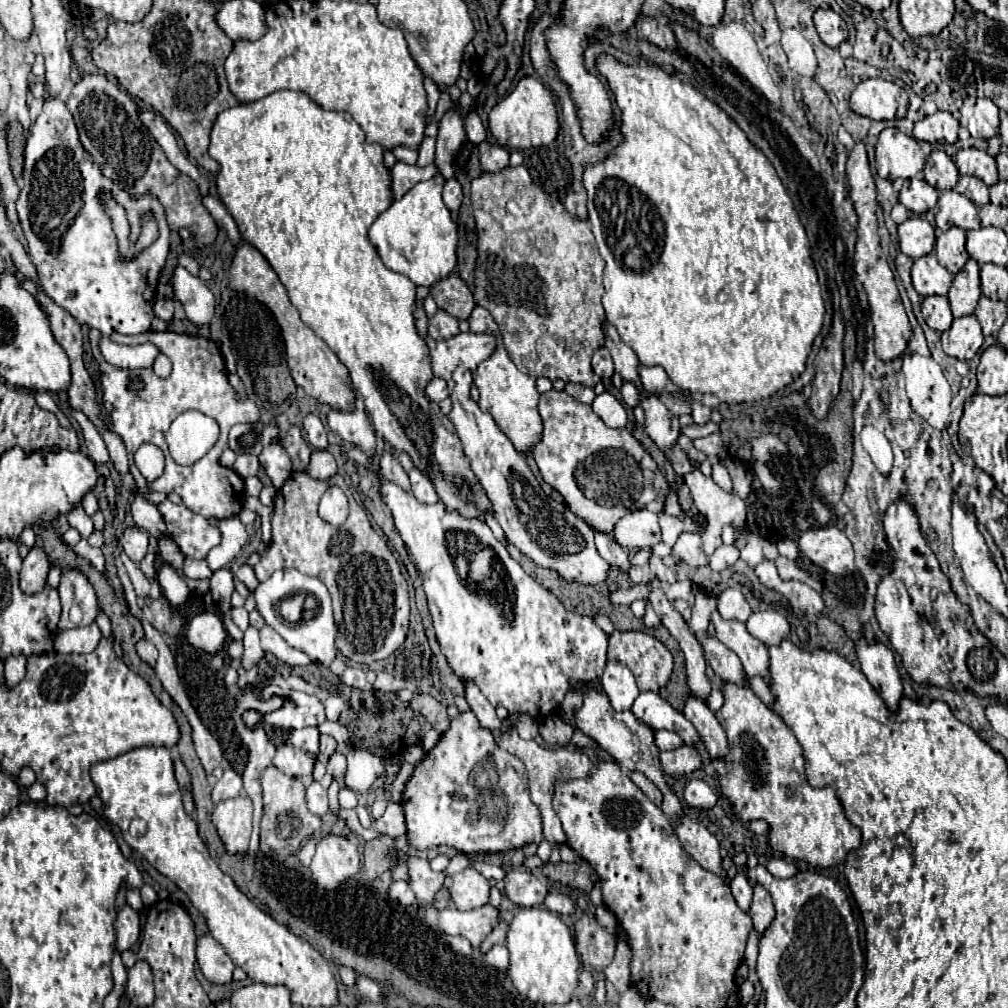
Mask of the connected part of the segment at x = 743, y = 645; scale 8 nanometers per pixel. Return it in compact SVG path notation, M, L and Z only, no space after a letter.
M719 611L711 613L711 623L715 625L717 639L741 659L747 675L767 675L767 647L755 639L743 623L727 621L719 615Z

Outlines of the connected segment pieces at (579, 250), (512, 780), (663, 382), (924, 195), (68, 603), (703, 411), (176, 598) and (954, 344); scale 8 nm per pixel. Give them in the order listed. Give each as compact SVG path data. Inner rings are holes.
M525 165L519 167L505 167L499 173L483 173L479 177L475 177L471 181L471 205L473 205L473 217L475 217L475 227L477 227L477 265L475 265L475 305L485 307L495 323L499 325L501 337L503 337L503 345L511 357L511 361L517 365L517 369L521 369L527 375L533 377L547 377L551 381L561 379L565 383L579 383L585 387L595 387L601 377L593 373L591 369L591 355L595 351L595 347L603 345L603 321L605 321L605 311L601 305L601 295L603 295L603 285L601 285L601 273L603 273L603 259L595 247L595 239L591 233L591 227L585 219L579 219L575 215L571 215L563 203L553 197L551 193L547 193L537 181L533 181L531 173L527 171Z
M465 711L459 717L455 717L451 721L451 727L441 735L435 749L431 749L427 757L415 767L401 795L401 807L407 823L407 841L411 847L419 851L449 845L463 853L501 853L525 847L529 843L539 845L543 841L541 815L529 799L525 769L521 761L517 761L511 753L497 747L493 733L481 727L471 711ZM501 805L501 815L493 817L495 807Z
M639 365L639 379L641 379L645 391L649 391L649 393L657 393L657 395L661 395L661 393L689 395L687 391L677 389L677 387L669 381L669 377L667 377L667 373L665 373L663 367L647 367L647 365Z
M907 179L899 191L899 201L911 213L923 215L937 205L937 189L933 189L925 179Z
M63 569L63 577L57 591L59 591L61 607L63 607L59 621L61 631L75 627L75 623L69 619L69 609L73 605L79 605L83 611L83 619L79 625L91 625L95 621L97 611L99 611L97 597L91 583L79 569Z
M693 401L693 419L695 419L695 425L707 425L711 421L711 409L707 405L701 405L697 401Z
M161 565L157 571L157 581L161 585L163 595L169 599L171 605L181 605L189 597L189 589L183 583L183 579L177 577L177 573L170 565Z
M975 315L953 319L953 327L949 327L941 335L943 351L949 357L955 357L959 361L969 361L977 355L979 347L983 345L983 333L981 325Z

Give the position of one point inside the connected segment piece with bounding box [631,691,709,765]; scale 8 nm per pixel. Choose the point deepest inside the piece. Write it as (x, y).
(649, 708)

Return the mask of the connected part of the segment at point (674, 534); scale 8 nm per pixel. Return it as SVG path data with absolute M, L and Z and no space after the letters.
M665 513L659 515L659 525L661 525L661 533L663 533L663 543L667 543L669 547L675 545L679 533L683 533L683 531L697 531L697 533L703 531L701 525L697 525L691 517L675 519L675 517L665 515Z

